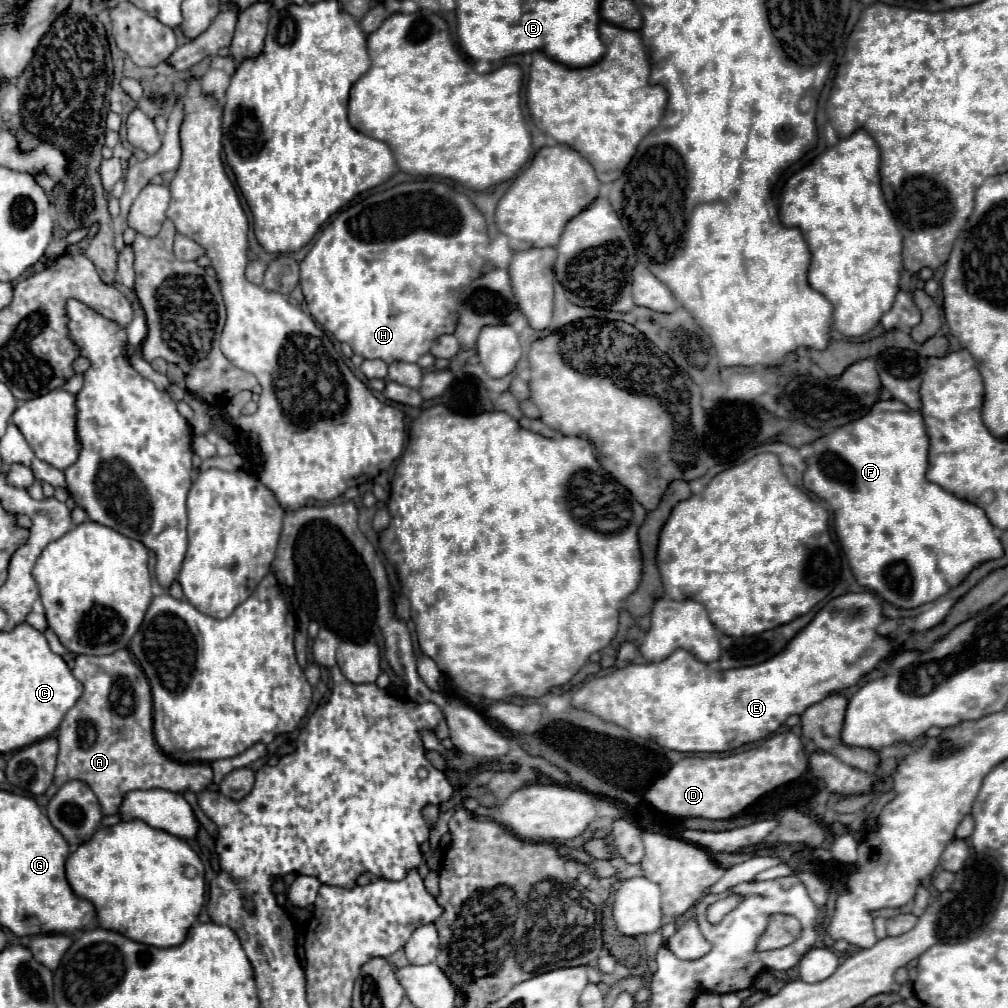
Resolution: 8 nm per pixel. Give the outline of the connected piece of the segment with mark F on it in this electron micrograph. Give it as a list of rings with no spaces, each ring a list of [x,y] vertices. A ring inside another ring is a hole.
[[[878,400],[866,416],[814,442],[814,462],[812,456],[806,460],[802,478],[804,488],[826,500],[832,508],[836,536],[858,584],[900,608],[916,608],[936,600],[956,586],[976,564],[1002,556],[1002,544],[984,510],[926,480],[926,454],[928,436],[920,412],[900,400]]]

